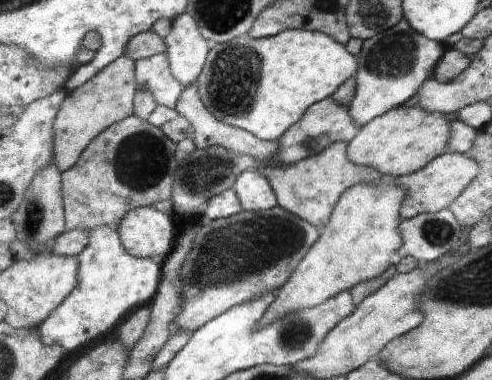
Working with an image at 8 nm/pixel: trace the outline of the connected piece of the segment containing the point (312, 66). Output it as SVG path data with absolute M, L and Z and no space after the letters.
M288 29L265 38L246 33L209 50L206 65L195 86L207 110L216 119L249 131L261 140L276 142L312 105L332 97L338 87L355 75L358 69L358 59L347 50L345 44L321 31Z

